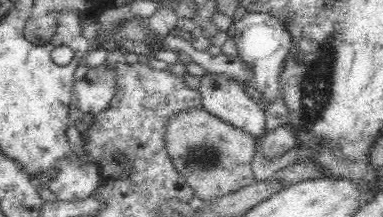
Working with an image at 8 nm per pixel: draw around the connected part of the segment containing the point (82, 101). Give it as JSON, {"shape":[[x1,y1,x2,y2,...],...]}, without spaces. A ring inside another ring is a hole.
{"shape":[[97,68,86,73,84,78,75,80,71,92,71,104,84,114,96,115,102,112,112,100,116,90,116,68]]}

